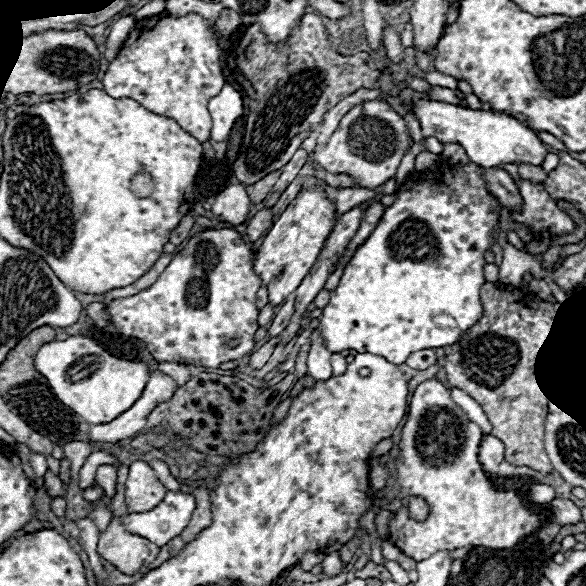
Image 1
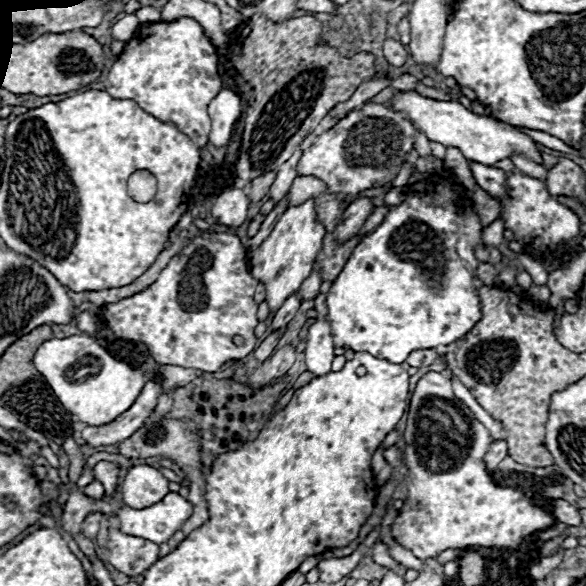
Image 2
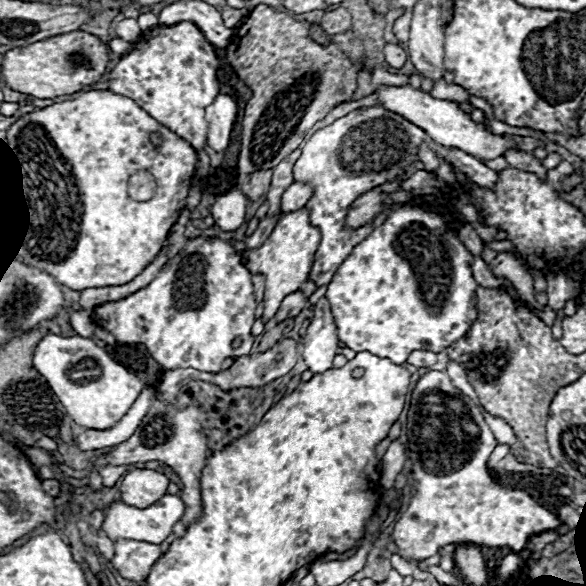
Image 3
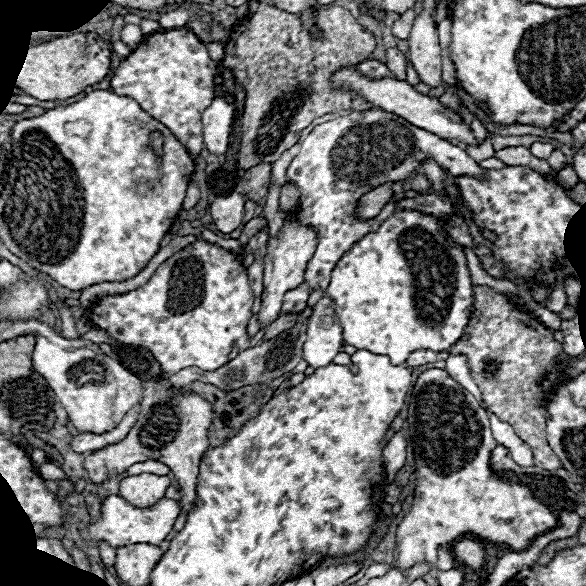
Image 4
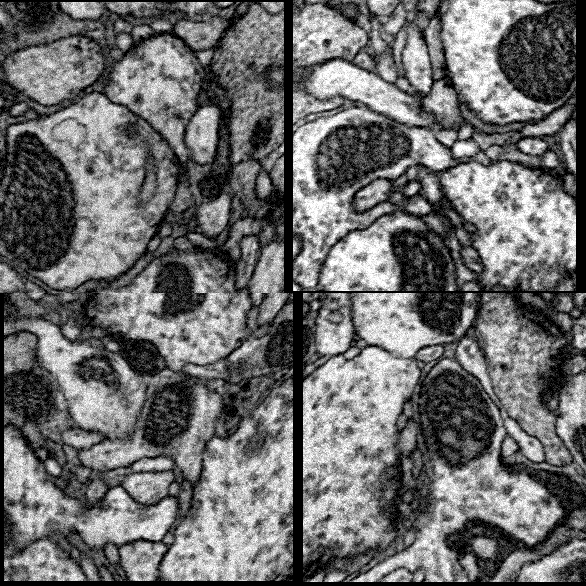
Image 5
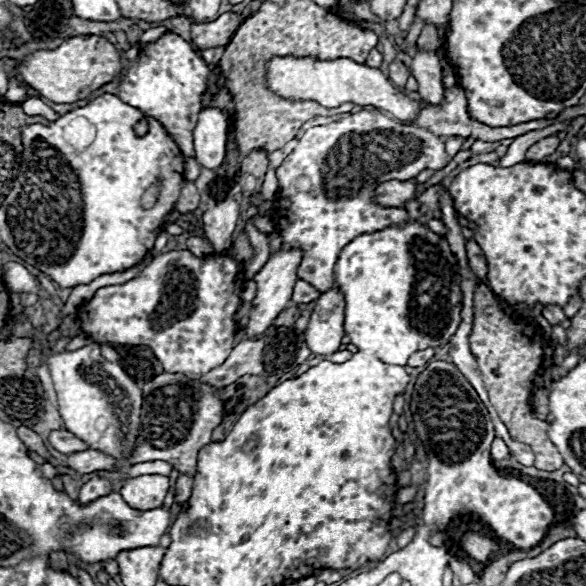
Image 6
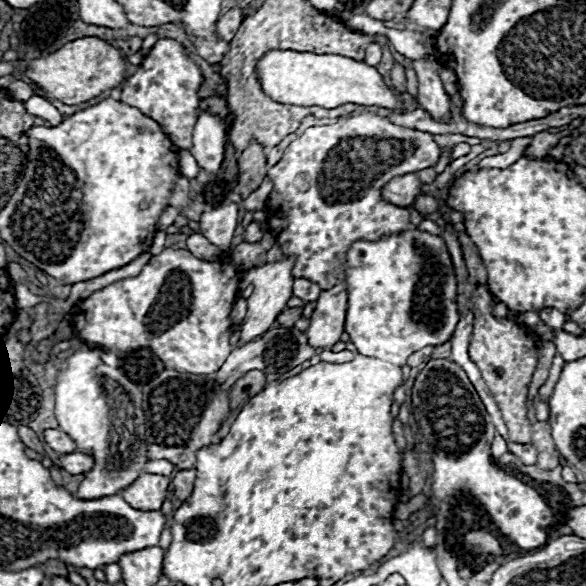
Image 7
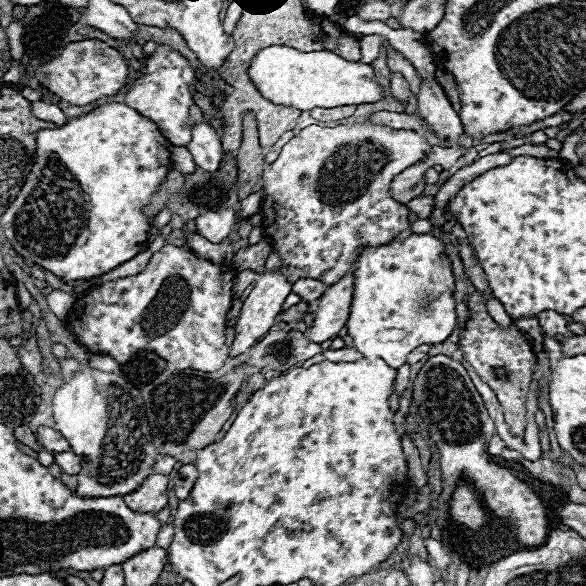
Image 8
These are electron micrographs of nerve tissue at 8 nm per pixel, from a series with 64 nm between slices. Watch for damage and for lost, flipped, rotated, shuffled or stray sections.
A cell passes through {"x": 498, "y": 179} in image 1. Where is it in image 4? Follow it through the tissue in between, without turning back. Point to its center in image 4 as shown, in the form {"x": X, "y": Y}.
{"x": 343, "y": 159}

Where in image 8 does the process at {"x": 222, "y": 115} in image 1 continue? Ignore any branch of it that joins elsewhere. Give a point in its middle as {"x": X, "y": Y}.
{"x": 206, "y": 148}

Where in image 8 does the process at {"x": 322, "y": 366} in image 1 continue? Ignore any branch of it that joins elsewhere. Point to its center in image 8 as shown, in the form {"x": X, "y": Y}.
{"x": 334, "y": 306}

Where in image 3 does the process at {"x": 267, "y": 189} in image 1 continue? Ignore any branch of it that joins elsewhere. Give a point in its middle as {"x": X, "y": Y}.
{"x": 256, "y": 186}

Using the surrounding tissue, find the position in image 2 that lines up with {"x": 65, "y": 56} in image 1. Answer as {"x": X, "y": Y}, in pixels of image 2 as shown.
{"x": 65, "y": 56}

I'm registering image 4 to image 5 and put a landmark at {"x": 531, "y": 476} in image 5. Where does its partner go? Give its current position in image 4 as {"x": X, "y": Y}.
{"x": 521, "y": 480}

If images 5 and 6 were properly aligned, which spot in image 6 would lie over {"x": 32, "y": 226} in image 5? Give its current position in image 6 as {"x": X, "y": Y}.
{"x": 42, "y": 224}

